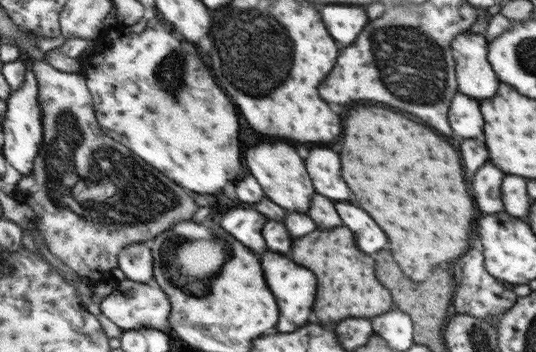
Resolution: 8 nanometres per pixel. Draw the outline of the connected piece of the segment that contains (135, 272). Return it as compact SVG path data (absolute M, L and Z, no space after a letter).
M145 242L125 247L120 254L120 267L130 280L155 285L155 255L153 249Z

